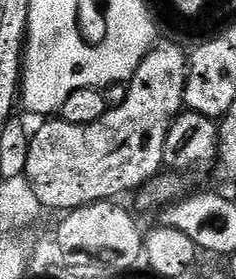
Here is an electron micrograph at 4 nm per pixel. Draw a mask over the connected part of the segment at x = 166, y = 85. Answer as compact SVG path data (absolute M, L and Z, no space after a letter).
M158 40L152 50L140 62L125 89L125 99L108 108L103 117L90 125L71 125L60 119L46 120L29 141L27 169L24 177L29 180L42 208L70 211L88 203L117 199L130 191L140 190L164 166L165 150L168 148L169 131L175 118L184 110L185 83L188 75L188 54L171 41Z

